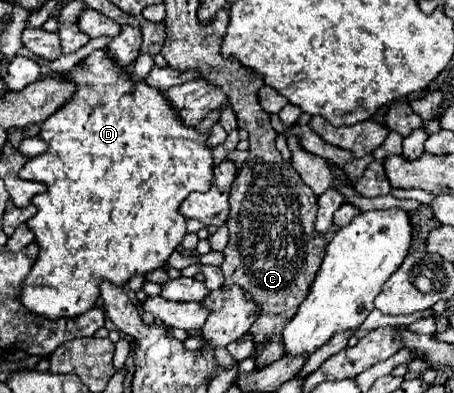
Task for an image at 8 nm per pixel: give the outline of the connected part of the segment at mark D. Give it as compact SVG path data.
M95 50L85 62L81 62L77 68L73 68L71 72L67 72L67 78L73 80L77 84L77 92L75 96L63 106L59 108L53 116L49 116L43 124L41 124L41 134L39 138L43 138L49 144L49 150L41 156L31 158L21 170L19 170L19 178L21 180L33 180L33 182L43 182L47 186L45 194L37 194L33 196L33 204L37 206L37 214L35 218L31 218L27 222L27 228L33 230L35 234L35 242L39 244L39 256L29 272L29 276L23 280L21 292L19 292L19 300L21 304L33 312L35 316L43 316L47 320L59 320L59 318L77 318L85 312L89 312L91 308L97 306L99 300L99 284L101 282L111 282L115 286L123 286L131 280L131 276L139 274L139 276L147 276L149 272L161 268L167 264L167 258L175 252L175 248L183 242L183 236L187 234L187 220L179 214L179 206L181 202L191 194L191 192L207 192L211 188L211 184L215 182L213 176L213 156L211 156L211 148L205 146L207 134L199 134L197 128L187 128L177 116L175 112L171 112L171 106L167 104L167 100L163 100L161 92L155 88L147 88L147 84L139 82L133 84L131 76L127 74L125 68L119 68L115 64L115 60L111 60L107 56L105 50Z

